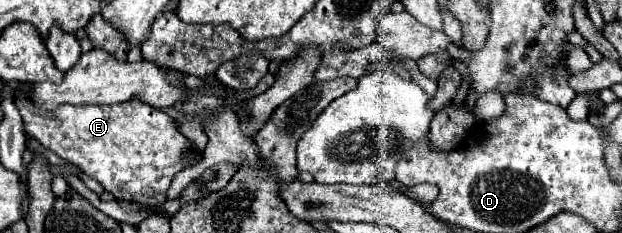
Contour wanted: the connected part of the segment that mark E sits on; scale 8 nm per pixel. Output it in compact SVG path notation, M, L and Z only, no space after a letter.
M19 95L17 107L21 111L25 131L31 137L99 181L117 201L139 203L155 209L167 201L173 177L185 169L183 161L201 161L201 155L197 159L191 143L177 129L177 123L167 113L147 103L127 101L115 105L61 105L55 113L45 113L39 111L27 95Z

